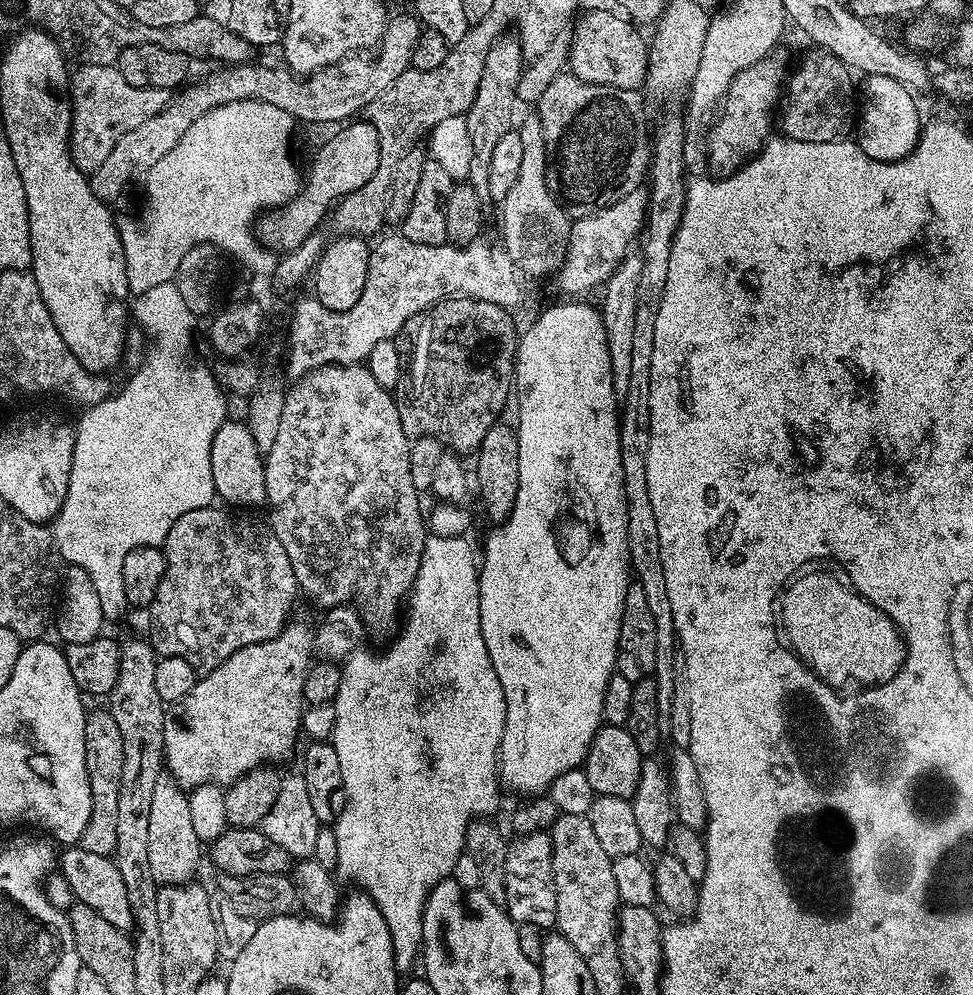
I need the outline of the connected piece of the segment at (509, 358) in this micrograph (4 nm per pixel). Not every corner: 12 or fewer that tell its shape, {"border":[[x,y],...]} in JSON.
{"border":[[453,296],[394,338],[409,438],[475,453],[514,392],[509,309]]}

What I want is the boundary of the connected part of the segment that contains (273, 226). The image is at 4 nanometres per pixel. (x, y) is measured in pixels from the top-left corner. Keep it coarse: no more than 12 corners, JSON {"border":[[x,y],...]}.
{"border":[[356,118],[317,150],[300,191],[259,217],[280,254],[325,223],[379,164],[378,130]]}

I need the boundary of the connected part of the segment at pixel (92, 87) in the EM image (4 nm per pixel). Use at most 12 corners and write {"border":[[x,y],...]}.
{"border":[[111,64],[70,76],[74,166],[90,174],[122,134],[168,105]]}

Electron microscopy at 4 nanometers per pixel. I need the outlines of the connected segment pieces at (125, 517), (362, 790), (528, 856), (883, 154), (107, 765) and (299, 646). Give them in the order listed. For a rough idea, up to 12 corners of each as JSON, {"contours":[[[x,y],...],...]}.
{"contours":[[[142,360],[75,421],[51,521],[105,621],[122,562],[217,499],[230,416],[180,360]],[[429,535],[398,635],[343,661],[336,868],[422,956],[500,804],[478,552]],[[552,838],[508,845],[506,911],[517,925],[556,922]],[[864,76],[860,149],[904,160],[922,135],[917,97]],[[107,707],[86,715],[90,822],[79,847],[112,856],[122,734]],[[313,629],[246,646],[164,718],[180,787],[286,759]]]}

